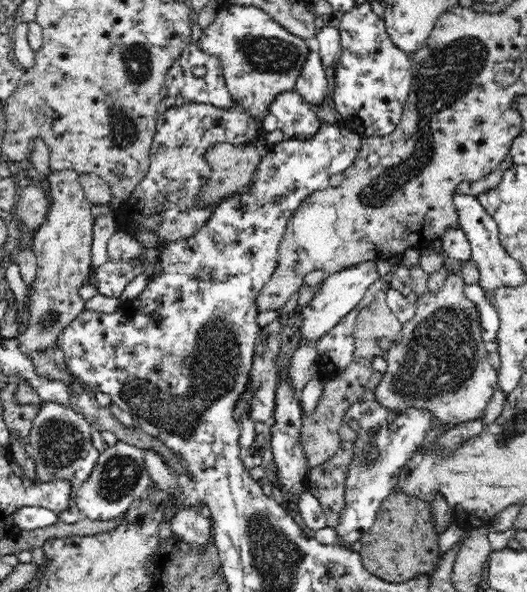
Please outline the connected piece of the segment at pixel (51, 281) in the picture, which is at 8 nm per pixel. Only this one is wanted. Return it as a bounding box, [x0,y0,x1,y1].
[16,170,92,354]

